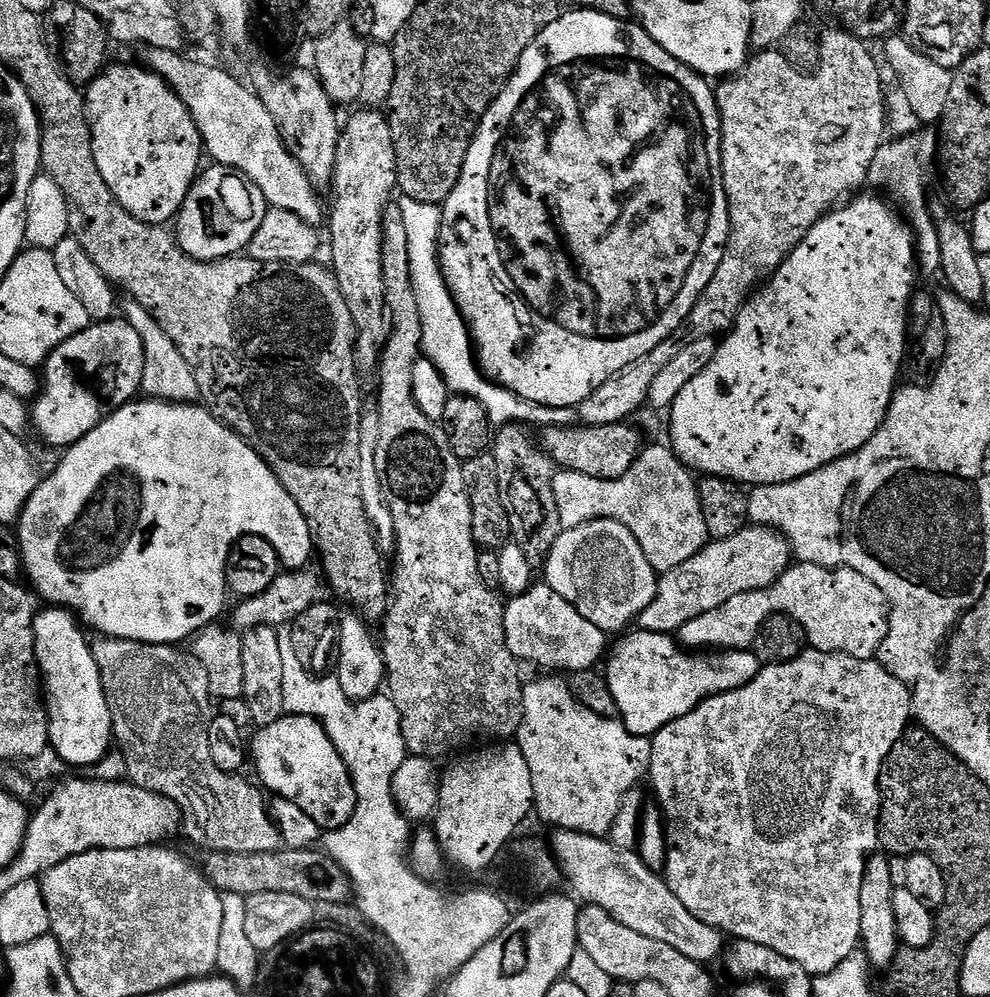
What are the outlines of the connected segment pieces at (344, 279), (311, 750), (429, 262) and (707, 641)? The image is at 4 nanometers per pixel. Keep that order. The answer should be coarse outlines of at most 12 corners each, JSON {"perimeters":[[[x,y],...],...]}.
{"perimeters":[[[388,117],[343,121],[332,171],[331,272],[356,327],[356,368],[386,335]],[[285,714],[250,740],[259,783],[324,832],[356,795],[318,720]],[[399,201],[423,355],[489,425],[562,424],[565,409],[532,404],[480,371],[440,271],[441,205]],[[796,562],[778,582],[690,618],[688,650],[751,649],[771,616],[815,651],[873,659],[882,590]]]}

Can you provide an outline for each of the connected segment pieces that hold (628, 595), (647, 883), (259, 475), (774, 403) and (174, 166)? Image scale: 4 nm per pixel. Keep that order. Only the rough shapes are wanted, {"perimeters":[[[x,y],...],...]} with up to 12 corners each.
{"perimeters":[[[613,520],[563,529],[543,579],[598,630],[623,633],[658,573]],[[565,828],[550,851],[585,905],[711,965],[698,922],[635,851]],[[137,398],[18,521],[35,595],[187,641],[312,531],[207,408]],[[804,235],[670,409],[693,473],[857,452],[906,364],[917,241]],[[144,66],[86,88],[94,162],[164,226],[202,168],[190,110]]]}

